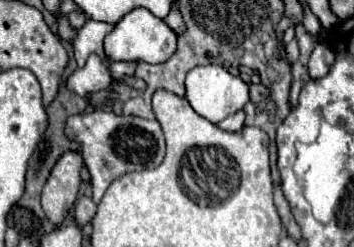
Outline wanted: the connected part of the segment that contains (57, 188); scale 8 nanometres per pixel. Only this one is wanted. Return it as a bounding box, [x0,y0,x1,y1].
[41,151,83,223]

